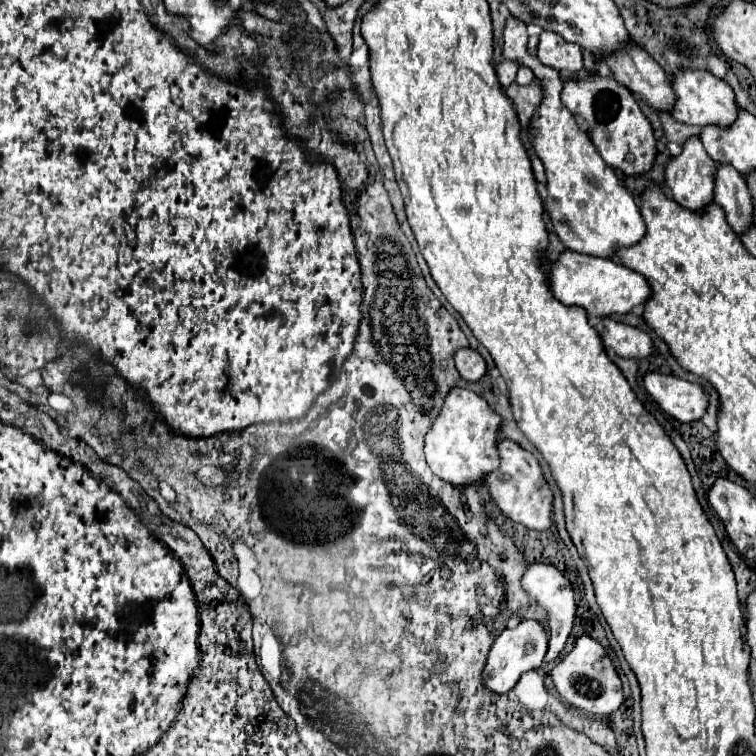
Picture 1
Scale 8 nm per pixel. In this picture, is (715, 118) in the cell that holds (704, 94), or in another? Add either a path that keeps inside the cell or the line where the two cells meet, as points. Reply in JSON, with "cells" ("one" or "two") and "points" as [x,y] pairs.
{"cells":"one","points":[[708,106]]}

